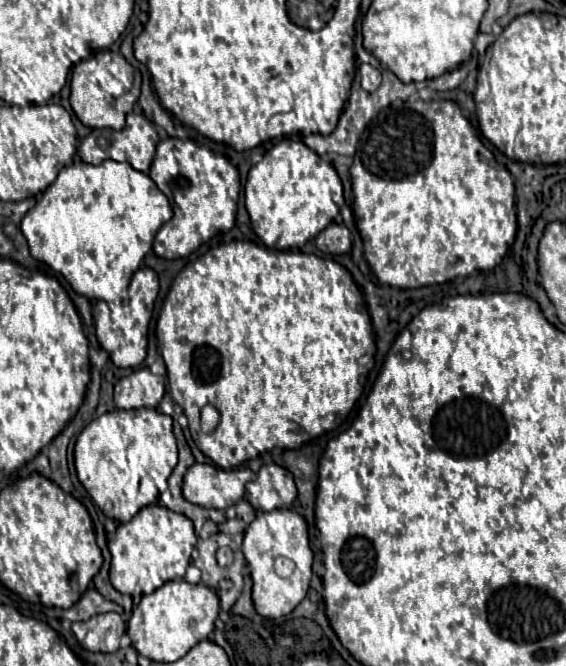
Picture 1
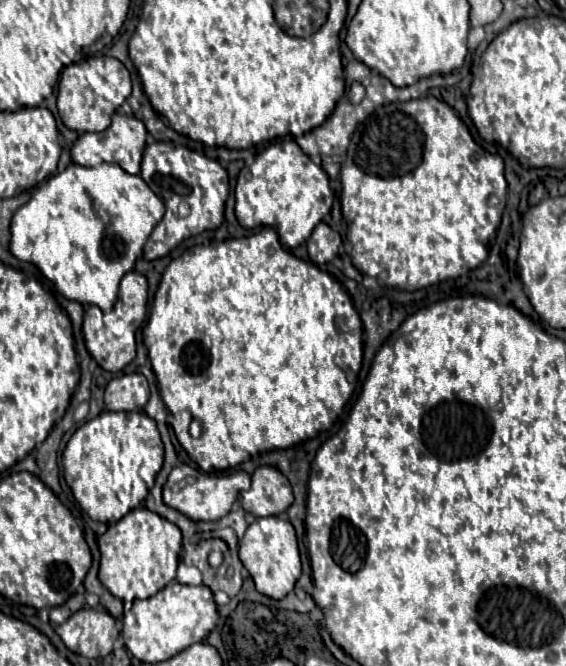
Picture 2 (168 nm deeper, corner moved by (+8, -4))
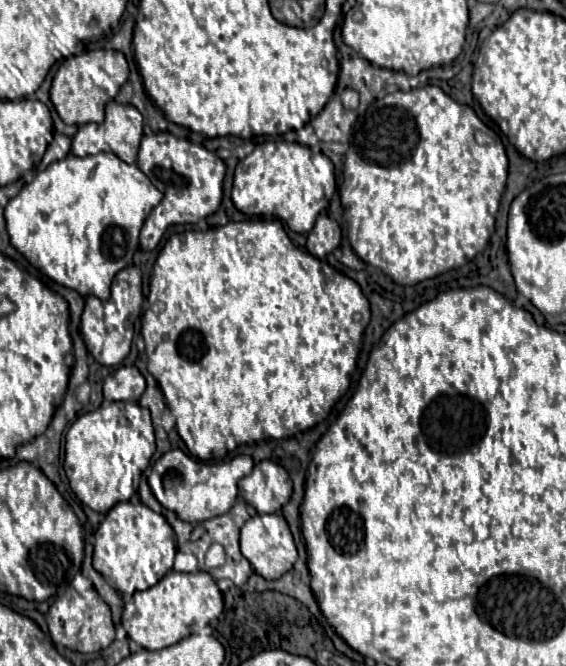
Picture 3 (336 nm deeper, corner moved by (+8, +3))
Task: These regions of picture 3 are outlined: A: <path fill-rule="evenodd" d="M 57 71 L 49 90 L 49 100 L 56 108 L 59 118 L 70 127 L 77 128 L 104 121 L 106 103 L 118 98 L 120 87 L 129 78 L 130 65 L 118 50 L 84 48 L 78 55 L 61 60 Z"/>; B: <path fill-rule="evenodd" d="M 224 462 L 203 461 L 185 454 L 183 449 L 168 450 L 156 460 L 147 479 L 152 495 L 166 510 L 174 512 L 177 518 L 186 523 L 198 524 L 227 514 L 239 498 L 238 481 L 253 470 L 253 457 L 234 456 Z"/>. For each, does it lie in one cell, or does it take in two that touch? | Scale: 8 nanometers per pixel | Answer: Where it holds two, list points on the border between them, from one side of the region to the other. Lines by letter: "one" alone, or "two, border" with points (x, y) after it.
A: one
B: one

